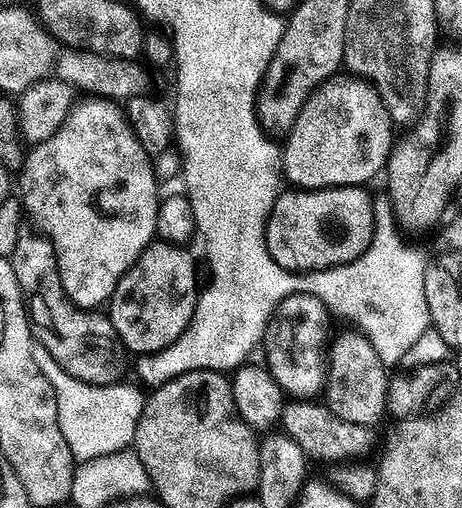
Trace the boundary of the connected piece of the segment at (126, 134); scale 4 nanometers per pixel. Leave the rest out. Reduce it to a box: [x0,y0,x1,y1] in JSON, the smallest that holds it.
[22,97,162,309]

